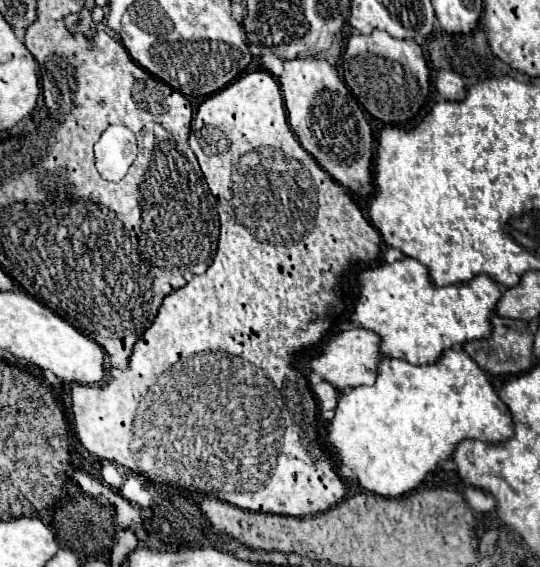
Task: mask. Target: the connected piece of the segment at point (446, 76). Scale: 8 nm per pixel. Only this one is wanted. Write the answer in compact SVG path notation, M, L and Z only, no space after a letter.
M441 69L435 75L435 89L441 97L449 99L449 101L461 101L461 97L465 97L465 83L461 81L461 77L453 71Z

